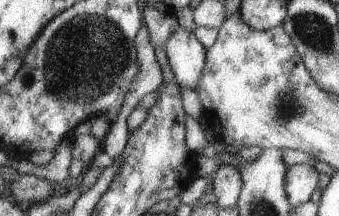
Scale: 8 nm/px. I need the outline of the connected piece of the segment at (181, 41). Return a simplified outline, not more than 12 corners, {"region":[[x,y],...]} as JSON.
{"region":[[179,25],[165,42],[176,84],[196,91],[207,54]]}

